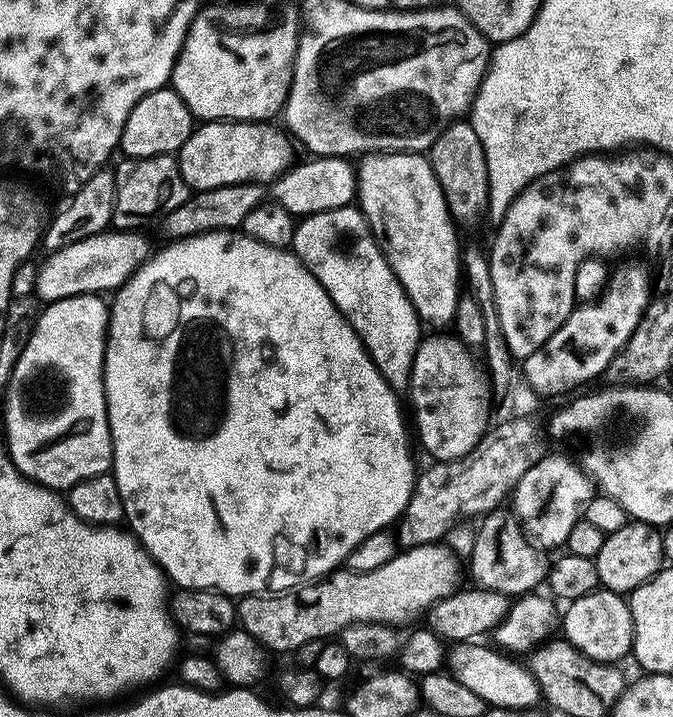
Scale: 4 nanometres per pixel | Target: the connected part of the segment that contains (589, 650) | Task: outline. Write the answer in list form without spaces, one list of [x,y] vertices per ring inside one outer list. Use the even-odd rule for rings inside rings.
[[[597,590],[582,598],[571,601],[562,612],[562,636],[574,645],[589,660],[598,660],[601,664],[620,662],[624,655],[632,652],[632,609],[629,601],[621,593]]]

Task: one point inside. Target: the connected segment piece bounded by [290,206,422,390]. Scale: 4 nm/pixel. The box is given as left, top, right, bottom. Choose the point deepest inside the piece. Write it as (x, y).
(339, 247)

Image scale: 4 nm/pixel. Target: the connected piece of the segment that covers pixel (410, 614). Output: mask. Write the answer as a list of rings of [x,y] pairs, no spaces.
[[[433,542],[418,548],[397,551],[395,558],[386,562],[386,566],[378,566],[378,570],[337,570],[315,582],[305,582],[299,588],[239,597],[239,627],[277,654],[304,648],[307,644],[315,645],[353,626],[401,626],[400,624],[408,624],[411,620],[418,619],[420,615],[421,619],[435,604],[443,602],[457,591],[456,583],[459,582],[460,576],[456,573],[456,556],[446,545],[444,542]]]

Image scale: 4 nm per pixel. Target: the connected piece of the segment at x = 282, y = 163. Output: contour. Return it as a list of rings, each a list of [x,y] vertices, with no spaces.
[[[204,122],[193,131],[192,136],[180,147],[178,159],[182,178],[186,178],[189,189],[201,192],[227,184],[267,185],[284,175],[293,167],[292,144],[294,140],[287,131],[279,132],[268,122]]]

